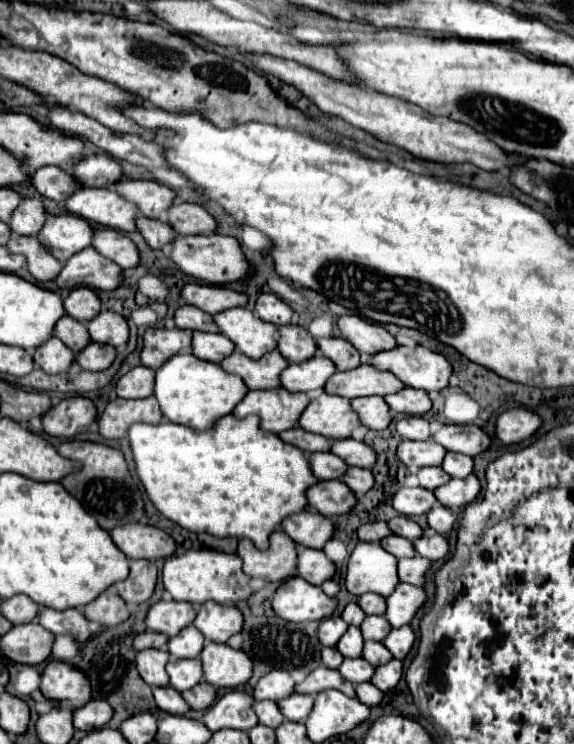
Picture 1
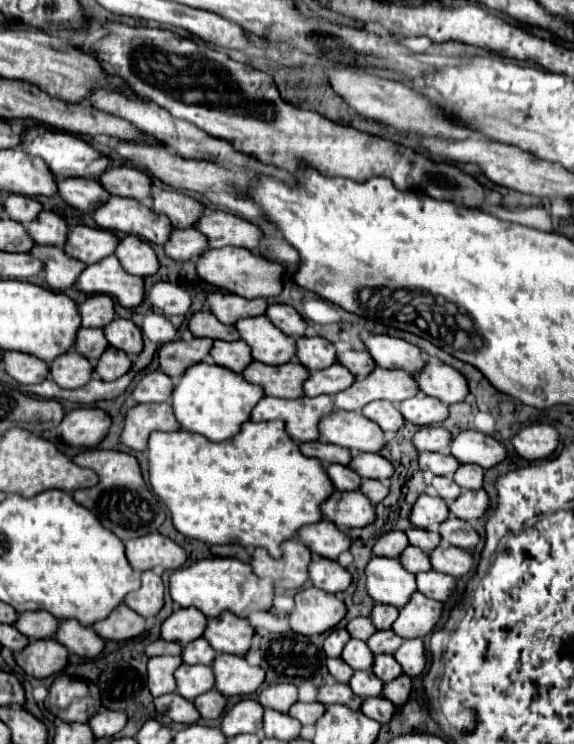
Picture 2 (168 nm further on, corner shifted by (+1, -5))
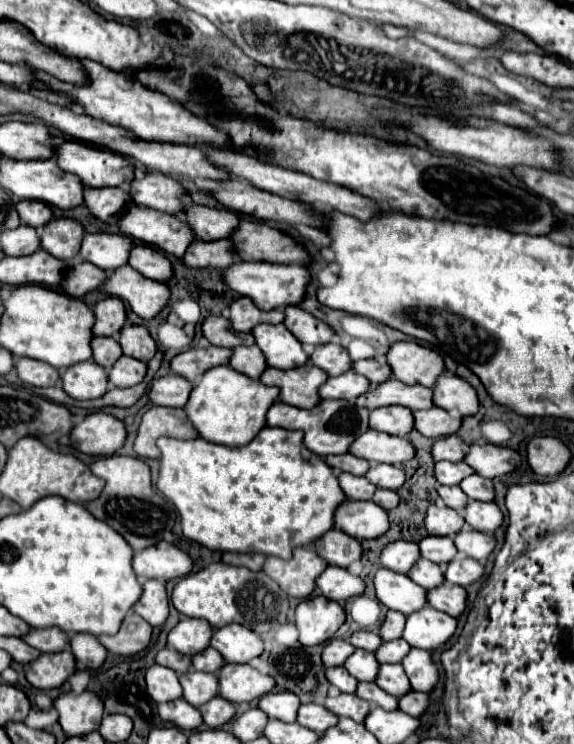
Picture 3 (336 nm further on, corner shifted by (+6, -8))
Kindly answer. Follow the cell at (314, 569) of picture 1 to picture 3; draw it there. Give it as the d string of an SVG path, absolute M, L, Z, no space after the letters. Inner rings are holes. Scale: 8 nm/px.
M329 565L325 569L325 573L317 579L317 589L327 599L343 603L343 601L347 601L351 597L361 595L365 591L365 581L361 577L357 577L357 575L351 575L343 567Z

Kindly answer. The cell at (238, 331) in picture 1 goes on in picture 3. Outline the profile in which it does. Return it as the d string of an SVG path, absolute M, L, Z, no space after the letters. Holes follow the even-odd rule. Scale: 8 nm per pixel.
M269 323L257 325L253 329L253 337L261 347L261 351L265 353L269 367L293 369L309 361L309 355L305 353L303 345L283 325L269 325Z

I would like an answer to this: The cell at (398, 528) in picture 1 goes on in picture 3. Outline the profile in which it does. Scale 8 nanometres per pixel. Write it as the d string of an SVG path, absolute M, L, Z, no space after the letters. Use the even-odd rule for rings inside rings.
M425 537L421 543L419 543L419 549L421 549L421 555L437 565L447 565L453 561L453 557L457 555L457 547L453 543L451 537Z

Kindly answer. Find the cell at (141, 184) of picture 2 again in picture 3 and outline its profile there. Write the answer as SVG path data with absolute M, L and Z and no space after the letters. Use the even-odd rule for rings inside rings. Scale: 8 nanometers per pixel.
M151 171L143 179L135 179L131 183L131 195L133 201L143 207L151 207L171 215L179 215L181 211L185 211L181 197L187 195L187 191L179 181L163 173Z

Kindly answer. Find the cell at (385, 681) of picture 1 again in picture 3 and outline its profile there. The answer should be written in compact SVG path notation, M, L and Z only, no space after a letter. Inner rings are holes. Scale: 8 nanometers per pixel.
M411 691L399 699L399 709L411 717L421 717L427 711L427 707L429 707L429 695L425 693Z

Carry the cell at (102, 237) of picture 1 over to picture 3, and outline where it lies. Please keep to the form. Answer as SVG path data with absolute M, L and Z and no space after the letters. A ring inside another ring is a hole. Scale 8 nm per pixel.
M135 245L131 249L129 265L133 269L137 269L141 275L145 275L145 277L149 277L153 281L167 283L173 277L171 261L165 257L163 251L157 251L157 249L149 247L149 245Z

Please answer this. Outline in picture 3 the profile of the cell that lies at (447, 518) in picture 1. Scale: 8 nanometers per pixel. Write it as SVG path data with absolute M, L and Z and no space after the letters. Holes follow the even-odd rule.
M463 529L453 537L459 553L475 559L475 561L487 561L487 557L493 553L493 549L497 547L497 539L489 533L481 533L481 531L473 531L473 529Z

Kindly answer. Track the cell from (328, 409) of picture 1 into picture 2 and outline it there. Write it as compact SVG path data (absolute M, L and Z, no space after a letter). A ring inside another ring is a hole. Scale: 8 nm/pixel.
M332 410L318 422L320 440L348 448L350 452L378 452L384 446L384 434L366 416L358 412Z

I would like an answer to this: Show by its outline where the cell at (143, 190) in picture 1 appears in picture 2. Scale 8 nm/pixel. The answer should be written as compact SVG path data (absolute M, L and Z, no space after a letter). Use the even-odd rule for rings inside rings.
M172 190L152 192L148 208L152 212L168 216L174 228L190 228L198 220L200 212L204 210L204 206L198 200Z

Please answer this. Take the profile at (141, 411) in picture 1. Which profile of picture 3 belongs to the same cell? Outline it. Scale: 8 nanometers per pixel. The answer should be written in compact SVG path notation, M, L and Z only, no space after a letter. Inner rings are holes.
M153 407L149 409L139 425L139 433L135 439L135 451L143 459L159 459L159 451L155 441L159 437L175 437L175 439L195 439L199 433L189 423L183 409L171 407Z

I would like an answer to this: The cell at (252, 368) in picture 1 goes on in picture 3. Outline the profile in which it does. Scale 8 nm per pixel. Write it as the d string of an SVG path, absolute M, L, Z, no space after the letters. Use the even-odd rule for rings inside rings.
M307 363L287 371L269 367L261 375L261 383L277 385L281 389L279 399L283 403L307 409L307 407L315 407L321 401L321 397L317 397L317 391L327 377L329 375L325 375L325 371L321 371L319 367L313 367L313 363Z

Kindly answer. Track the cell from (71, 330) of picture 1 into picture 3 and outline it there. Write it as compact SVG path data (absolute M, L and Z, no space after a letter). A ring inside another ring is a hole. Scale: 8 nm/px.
M93 337L91 343L93 343L91 345L93 347L93 361L97 361L107 371L113 365L113 361L117 361L123 355L121 345L113 337Z

